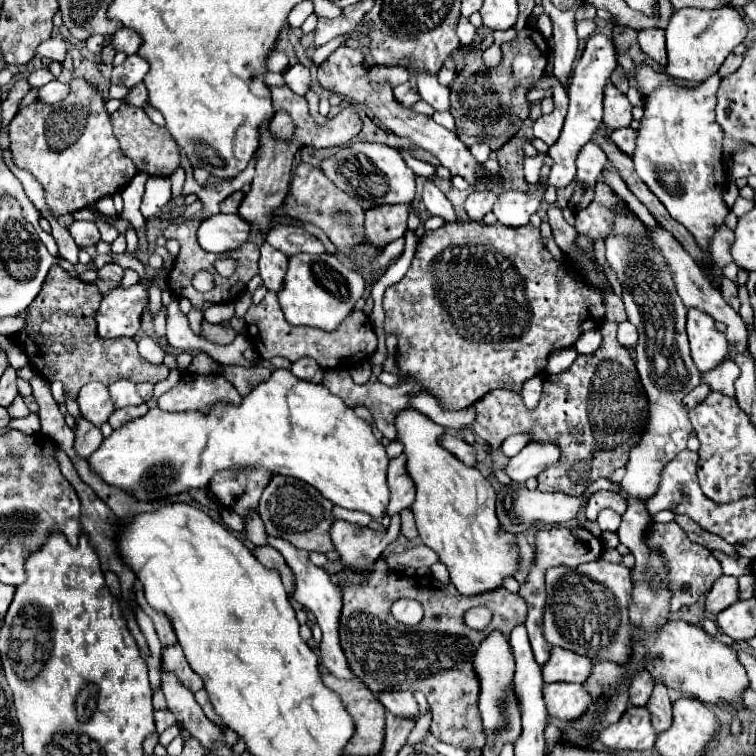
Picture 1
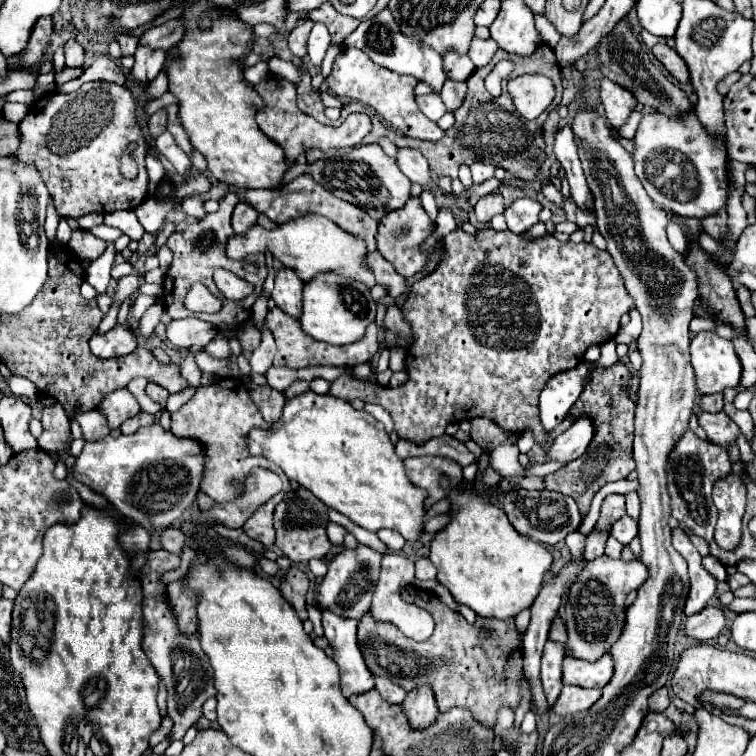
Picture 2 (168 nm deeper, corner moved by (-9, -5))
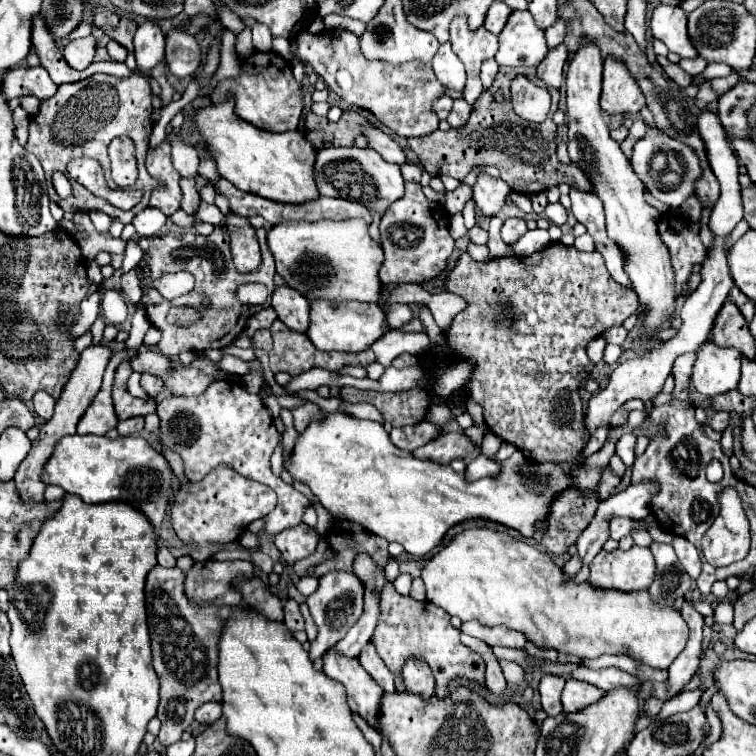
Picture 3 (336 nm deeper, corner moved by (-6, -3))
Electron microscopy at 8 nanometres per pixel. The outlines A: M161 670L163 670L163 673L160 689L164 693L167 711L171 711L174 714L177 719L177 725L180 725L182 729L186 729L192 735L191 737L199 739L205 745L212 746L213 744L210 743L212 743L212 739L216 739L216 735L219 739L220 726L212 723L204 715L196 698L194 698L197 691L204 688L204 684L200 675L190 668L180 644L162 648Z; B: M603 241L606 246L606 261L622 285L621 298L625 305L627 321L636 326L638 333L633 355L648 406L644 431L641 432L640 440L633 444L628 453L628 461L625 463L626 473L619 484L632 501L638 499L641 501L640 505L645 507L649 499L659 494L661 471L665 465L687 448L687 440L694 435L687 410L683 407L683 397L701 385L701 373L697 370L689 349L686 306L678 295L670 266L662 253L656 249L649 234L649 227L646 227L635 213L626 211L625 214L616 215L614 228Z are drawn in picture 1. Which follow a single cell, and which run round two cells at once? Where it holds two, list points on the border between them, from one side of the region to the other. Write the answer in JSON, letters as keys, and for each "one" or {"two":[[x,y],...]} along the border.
{"A":{"two":[[163,673],[172,674],[194,694]]},"B":"one"}

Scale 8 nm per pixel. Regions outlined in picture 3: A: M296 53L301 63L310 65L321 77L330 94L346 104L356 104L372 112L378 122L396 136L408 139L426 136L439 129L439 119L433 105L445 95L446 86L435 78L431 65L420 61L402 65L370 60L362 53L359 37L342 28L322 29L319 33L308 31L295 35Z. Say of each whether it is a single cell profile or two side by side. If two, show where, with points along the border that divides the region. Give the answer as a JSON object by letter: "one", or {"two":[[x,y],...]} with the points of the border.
{"A":"one"}

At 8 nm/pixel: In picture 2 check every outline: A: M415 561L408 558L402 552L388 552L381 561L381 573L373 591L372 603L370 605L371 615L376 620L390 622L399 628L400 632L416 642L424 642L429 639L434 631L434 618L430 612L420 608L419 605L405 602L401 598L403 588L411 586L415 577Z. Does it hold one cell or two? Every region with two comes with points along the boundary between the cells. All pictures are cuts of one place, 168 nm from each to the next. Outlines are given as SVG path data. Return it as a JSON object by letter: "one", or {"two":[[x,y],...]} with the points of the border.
{"A":"one"}

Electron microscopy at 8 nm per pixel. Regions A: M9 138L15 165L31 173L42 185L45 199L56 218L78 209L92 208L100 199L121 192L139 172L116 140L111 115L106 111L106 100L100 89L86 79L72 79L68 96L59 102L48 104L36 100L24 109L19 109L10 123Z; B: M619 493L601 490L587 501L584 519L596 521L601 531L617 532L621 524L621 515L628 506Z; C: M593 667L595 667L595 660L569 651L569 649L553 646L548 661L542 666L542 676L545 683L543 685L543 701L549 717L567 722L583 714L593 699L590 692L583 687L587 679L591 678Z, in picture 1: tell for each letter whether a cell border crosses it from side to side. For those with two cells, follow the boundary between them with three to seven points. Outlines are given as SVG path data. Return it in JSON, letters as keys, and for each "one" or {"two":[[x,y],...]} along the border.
{"A":"one","B":{"two":[[620,515],[610,508],[604,508],[597,515],[596,521]]},"C":{"two":[[545,684],[552,681],[569,681],[582,684]]}}

